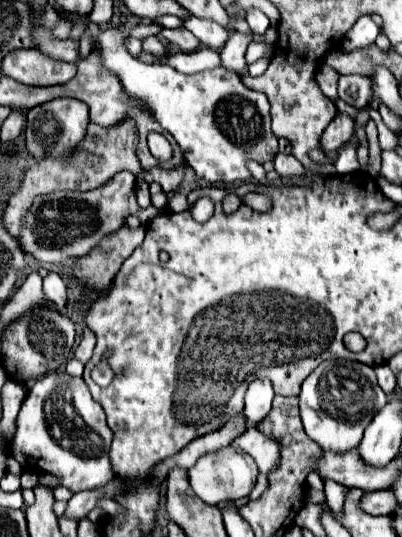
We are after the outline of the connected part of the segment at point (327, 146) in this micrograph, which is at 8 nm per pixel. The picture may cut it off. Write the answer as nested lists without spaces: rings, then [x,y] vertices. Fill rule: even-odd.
[[[338,112],[338,116],[326,126],[322,140],[320,140],[320,150],[324,154],[334,154],[336,150],[340,150],[354,134],[354,122],[350,116]]]

